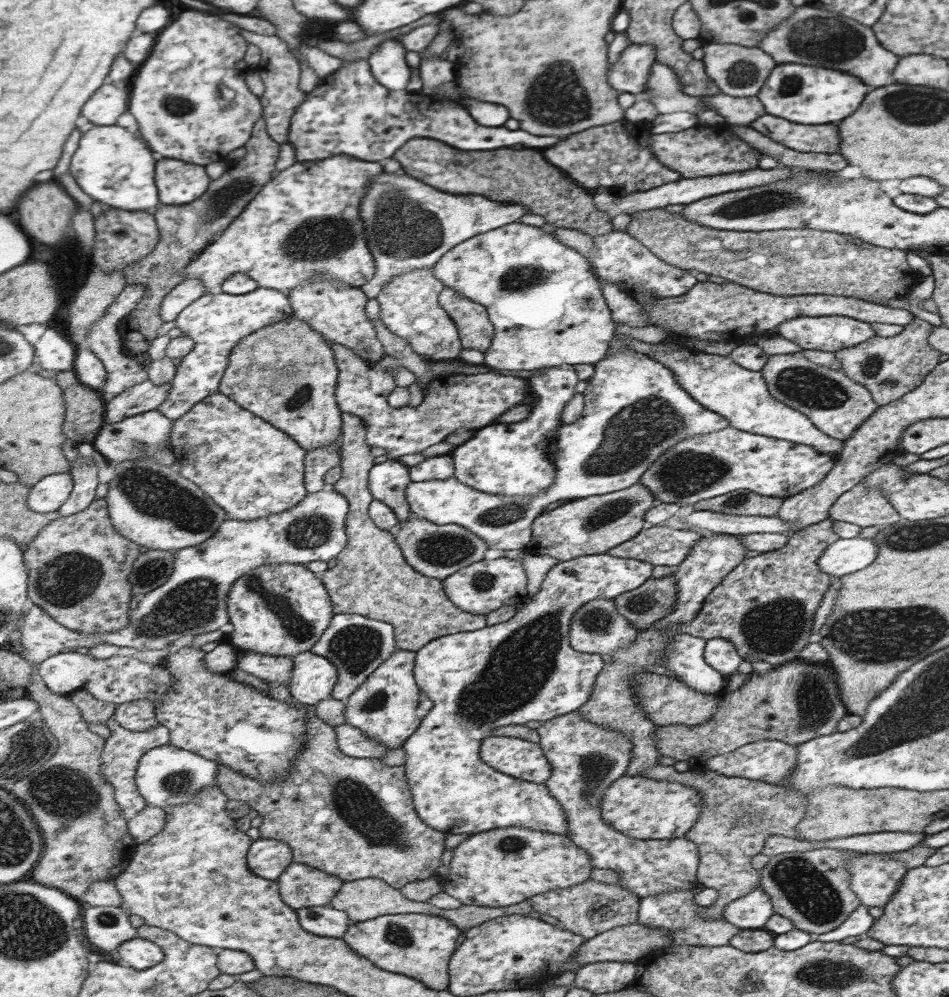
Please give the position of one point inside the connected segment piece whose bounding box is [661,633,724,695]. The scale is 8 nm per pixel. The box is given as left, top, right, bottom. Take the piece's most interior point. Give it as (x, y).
(685, 656)

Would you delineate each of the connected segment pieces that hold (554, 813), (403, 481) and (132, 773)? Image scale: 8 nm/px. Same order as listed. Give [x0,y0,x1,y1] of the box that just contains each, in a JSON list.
[[401,553,652,836],[368,458,416,523],[102,719,172,822]]

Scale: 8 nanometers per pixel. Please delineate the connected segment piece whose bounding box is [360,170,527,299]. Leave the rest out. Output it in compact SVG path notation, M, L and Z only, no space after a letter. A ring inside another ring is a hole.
M382 170L371 183L368 184L365 197L365 208L361 208L361 216L365 216L365 228L369 228L369 248L373 248L373 256L377 256L377 276L373 276L360 289L369 299L375 299L377 293L385 289L393 278L404 275L405 272L433 268L456 244L464 243L473 236L504 227L518 222L521 216L527 215L525 206L519 204L505 204L487 197L473 194L455 196L455 194L441 192L424 181L410 177L403 170L387 173Z

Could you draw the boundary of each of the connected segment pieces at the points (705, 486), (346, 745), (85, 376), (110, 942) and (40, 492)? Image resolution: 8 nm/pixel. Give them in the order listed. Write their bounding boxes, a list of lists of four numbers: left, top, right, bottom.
[[639,426,835,507],[336,723,389,759],[74,342,108,390],[84,906,139,959],[28,473,74,513]]

